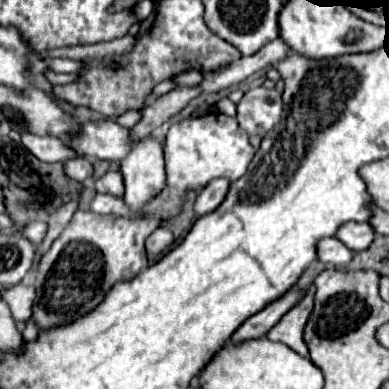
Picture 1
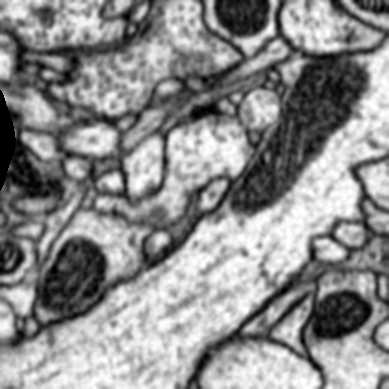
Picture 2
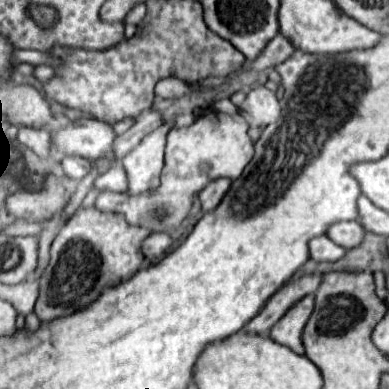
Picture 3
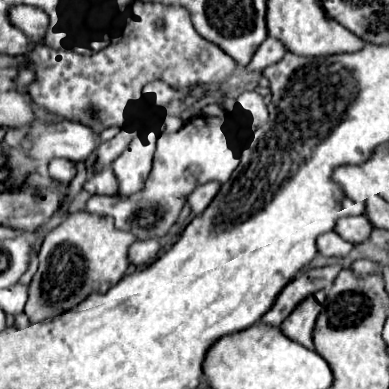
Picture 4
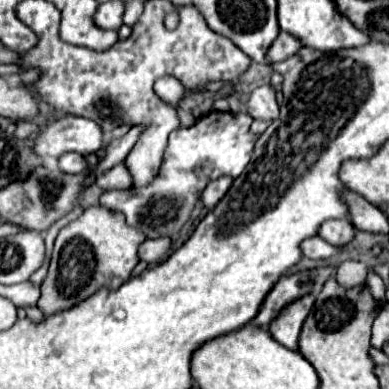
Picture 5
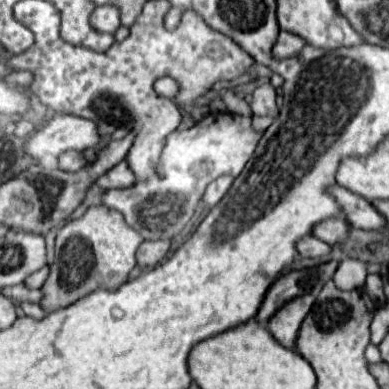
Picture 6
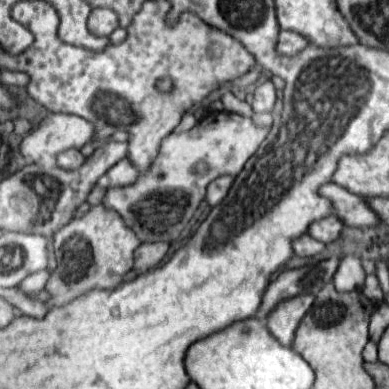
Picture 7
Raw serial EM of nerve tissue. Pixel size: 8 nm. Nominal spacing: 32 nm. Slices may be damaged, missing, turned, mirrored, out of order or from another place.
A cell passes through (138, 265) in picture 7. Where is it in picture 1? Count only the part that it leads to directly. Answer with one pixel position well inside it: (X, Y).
(159, 240)

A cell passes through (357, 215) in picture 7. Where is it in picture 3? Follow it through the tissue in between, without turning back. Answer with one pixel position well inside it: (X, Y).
(376, 221)

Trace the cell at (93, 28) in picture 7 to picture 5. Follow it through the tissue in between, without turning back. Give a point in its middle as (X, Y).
(110, 16)

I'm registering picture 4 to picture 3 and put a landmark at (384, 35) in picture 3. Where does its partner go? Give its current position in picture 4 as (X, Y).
(372, 39)

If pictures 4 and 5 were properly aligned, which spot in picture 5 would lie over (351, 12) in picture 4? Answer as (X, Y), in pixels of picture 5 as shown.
(363, 8)

